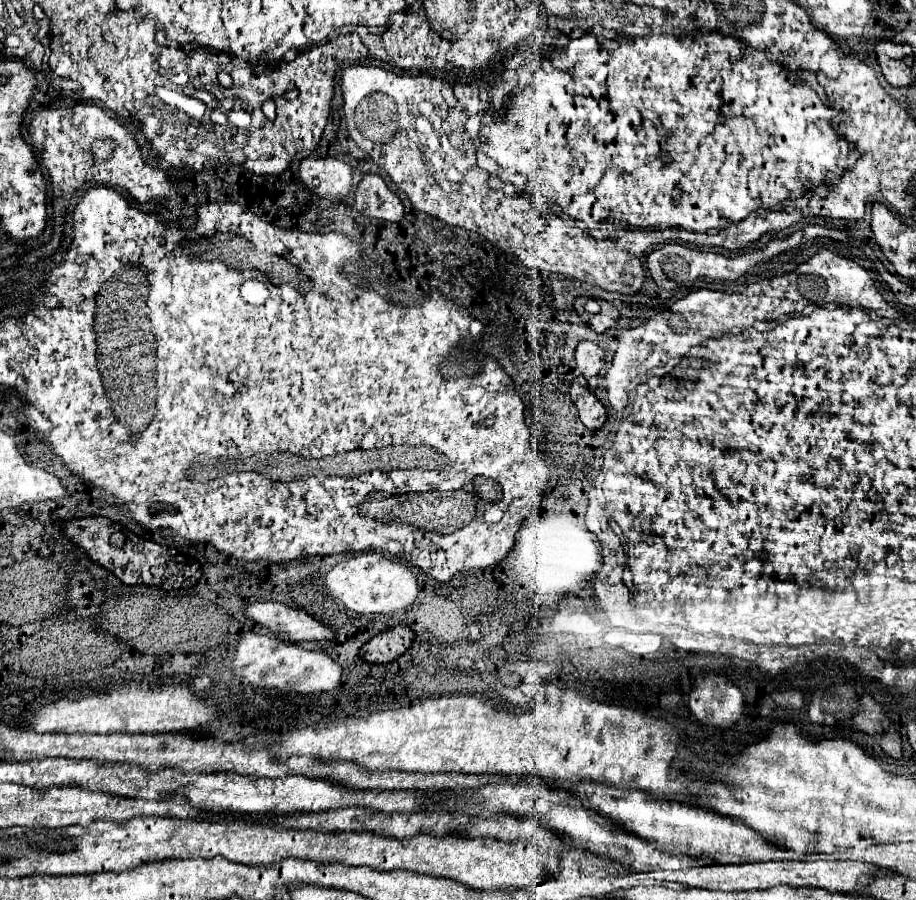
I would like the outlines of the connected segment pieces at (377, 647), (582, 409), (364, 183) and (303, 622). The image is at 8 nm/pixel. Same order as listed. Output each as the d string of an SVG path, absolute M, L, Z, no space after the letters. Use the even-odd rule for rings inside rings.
M393 627L371 641L365 643L365 653L361 655L367 663L389 663L405 653L413 641L413 631L409 627Z
M575 379L571 383L569 393L571 393L571 399L573 399L577 411L579 411L579 417L583 421L583 425L589 427L589 429L599 429L607 419L607 411L597 401L597 397L585 387L583 379Z
M363 175L355 189L355 209L361 215L375 217L381 221L403 219L401 199L385 185L379 175Z
M257 601L245 605L245 617L253 619L257 625L269 629L271 633L285 635L285 639L297 641L317 641L331 639L333 631L321 625L317 619L301 609L291 609L277 601Z

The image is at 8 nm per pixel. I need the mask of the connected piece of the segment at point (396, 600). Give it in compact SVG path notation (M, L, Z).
M369 551L333 565L327 573L327 591L350 611L359 614L390 613L411 605L419 593L417 577L401 563Z

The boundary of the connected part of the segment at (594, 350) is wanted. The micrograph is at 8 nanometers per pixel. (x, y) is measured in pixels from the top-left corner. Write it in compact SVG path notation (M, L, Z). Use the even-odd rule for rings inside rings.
M581 341L575 349L577 365L581 367L581 373L585 379L595 381L605 367L605 353L591 341Z

